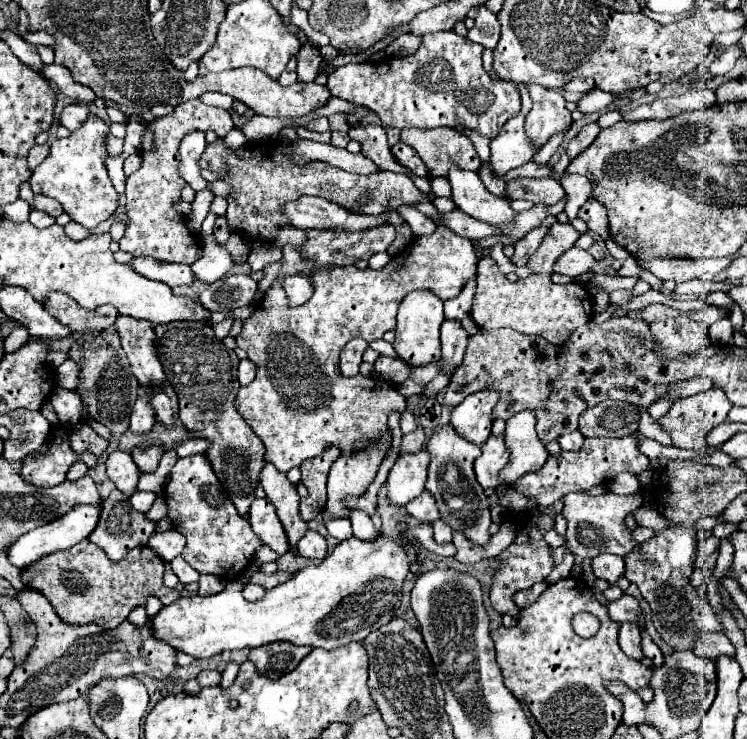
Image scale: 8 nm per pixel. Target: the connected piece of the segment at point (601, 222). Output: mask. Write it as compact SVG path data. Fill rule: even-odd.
M588 200L588 202L580 208L578 218L580 218L580 220L584 220L584 222L586 222L586 226L588 226L592 232L600 234L604 240L608 240L608 238L610 238L606 210L604 210L604 206L600 206L600 202L596 202L596 200Z

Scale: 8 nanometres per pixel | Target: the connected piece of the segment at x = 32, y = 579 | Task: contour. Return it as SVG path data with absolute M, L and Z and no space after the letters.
M84 540L68 550L52 552L22 570L22 582L48 598L60 620L70 626L98 624L106 630L122 624L136 606L144 606L148 596L156 596L164 606L180 594L166 588L162 582L164 562L148 546L128 552L122 560L114 562L102 548Z

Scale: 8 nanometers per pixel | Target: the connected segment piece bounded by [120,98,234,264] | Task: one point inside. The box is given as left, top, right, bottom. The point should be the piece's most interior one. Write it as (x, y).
(156, 230)

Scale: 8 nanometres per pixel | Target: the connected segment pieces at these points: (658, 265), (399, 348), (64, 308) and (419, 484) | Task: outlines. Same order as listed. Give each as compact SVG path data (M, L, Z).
M728 258L724 260L652 260L646 268L660 280L672 280L676 284L688 282L692 278L704 278L708 274L716 274L730 264Z
M416 290L404 298L398 308L398 324L396 324L396 340L394 348L400 360L408 366L426 366L430 362L438 362L442 358L440 352L440 324L444 322L442 300L428 290Z
M60 292L46 294L42 306L72 332L88 332L88 330L106 330L118 318L114 306L98 306L96 310L84 310L72 298Z
M426 448L414 454L402 454L388 474L388 498L396 506L406 506L412 498L422 494L426 484L430 454Z

